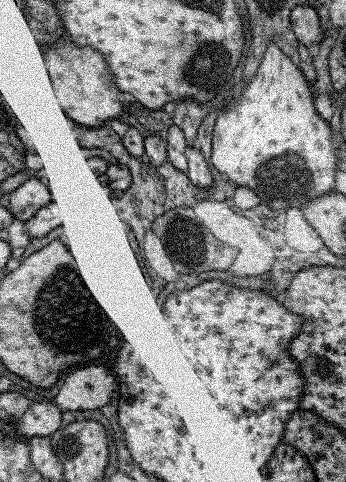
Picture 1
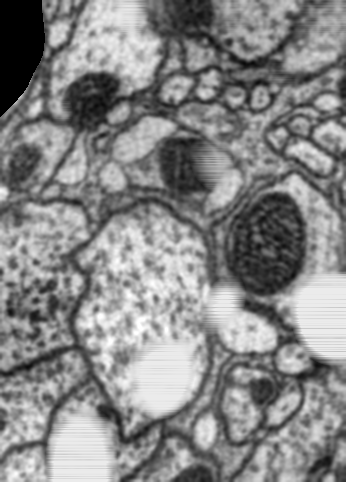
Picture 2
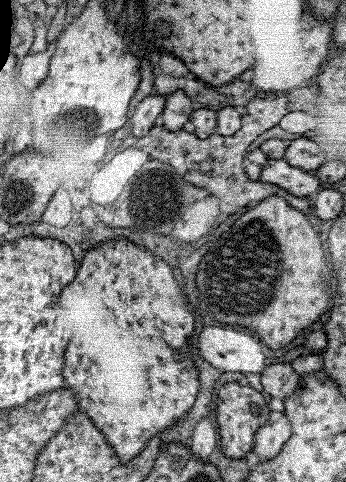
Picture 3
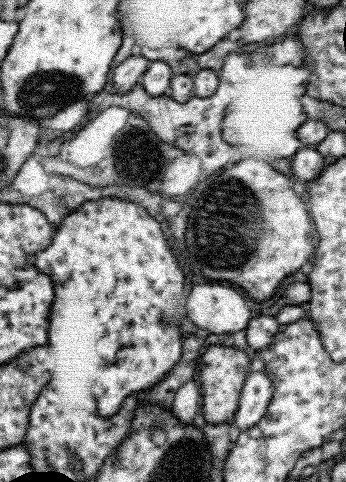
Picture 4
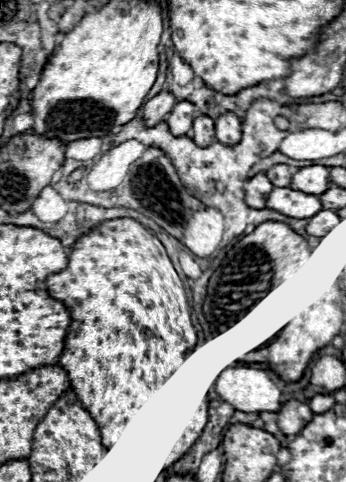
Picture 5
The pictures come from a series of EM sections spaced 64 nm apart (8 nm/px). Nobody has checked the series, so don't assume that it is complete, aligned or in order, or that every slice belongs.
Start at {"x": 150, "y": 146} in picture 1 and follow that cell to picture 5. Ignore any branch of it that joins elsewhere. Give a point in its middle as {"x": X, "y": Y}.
{"x": 204, "y": 128}

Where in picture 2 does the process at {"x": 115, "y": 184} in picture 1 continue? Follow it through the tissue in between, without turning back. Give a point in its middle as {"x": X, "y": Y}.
{"x": 277, "y": 137}

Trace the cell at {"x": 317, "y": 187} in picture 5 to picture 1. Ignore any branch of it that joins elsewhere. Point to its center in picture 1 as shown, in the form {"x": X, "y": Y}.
{"x": 29, "y": 198}

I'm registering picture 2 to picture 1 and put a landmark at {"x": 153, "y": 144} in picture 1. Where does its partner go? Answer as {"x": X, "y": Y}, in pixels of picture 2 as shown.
{"x": 238, "y": 93}

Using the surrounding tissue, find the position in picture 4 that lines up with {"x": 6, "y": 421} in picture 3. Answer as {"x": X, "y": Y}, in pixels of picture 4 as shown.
{"x": 0, "y": 379}

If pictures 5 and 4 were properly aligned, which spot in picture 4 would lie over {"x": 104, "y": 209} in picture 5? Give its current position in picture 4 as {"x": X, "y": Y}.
{"x": 86, "y": 183}

